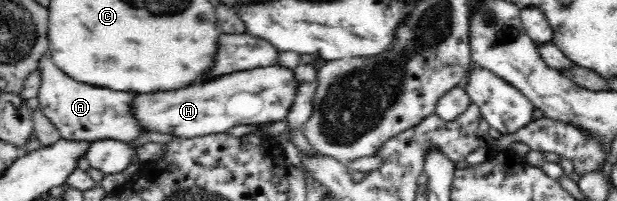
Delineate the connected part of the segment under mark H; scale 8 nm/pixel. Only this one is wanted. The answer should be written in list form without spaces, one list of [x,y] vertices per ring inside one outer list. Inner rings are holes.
[[[269,65],[223,74],[207,84],[189,84],[182,89],[137,93],[134,112],[146,131],[195,138],[220,134],[237,125],[257,125],[286,120],[295,105],[299,79],[295,71],[282,65]]]

